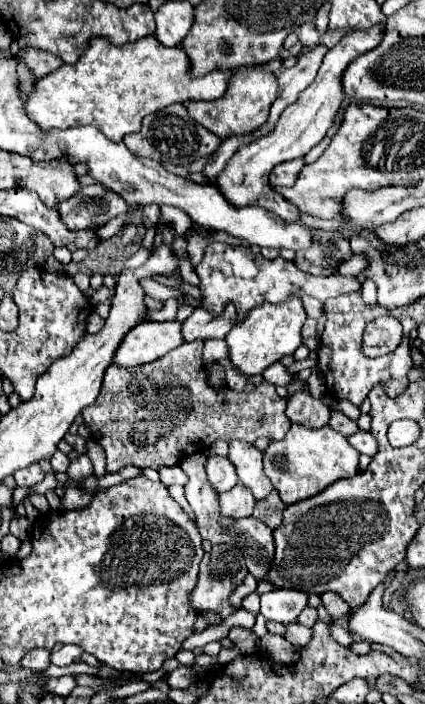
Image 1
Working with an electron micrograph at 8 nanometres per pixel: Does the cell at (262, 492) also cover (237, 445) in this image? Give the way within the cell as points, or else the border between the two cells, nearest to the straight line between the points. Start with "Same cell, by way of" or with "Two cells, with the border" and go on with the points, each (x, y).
Same cell, by way of (253, 468)

